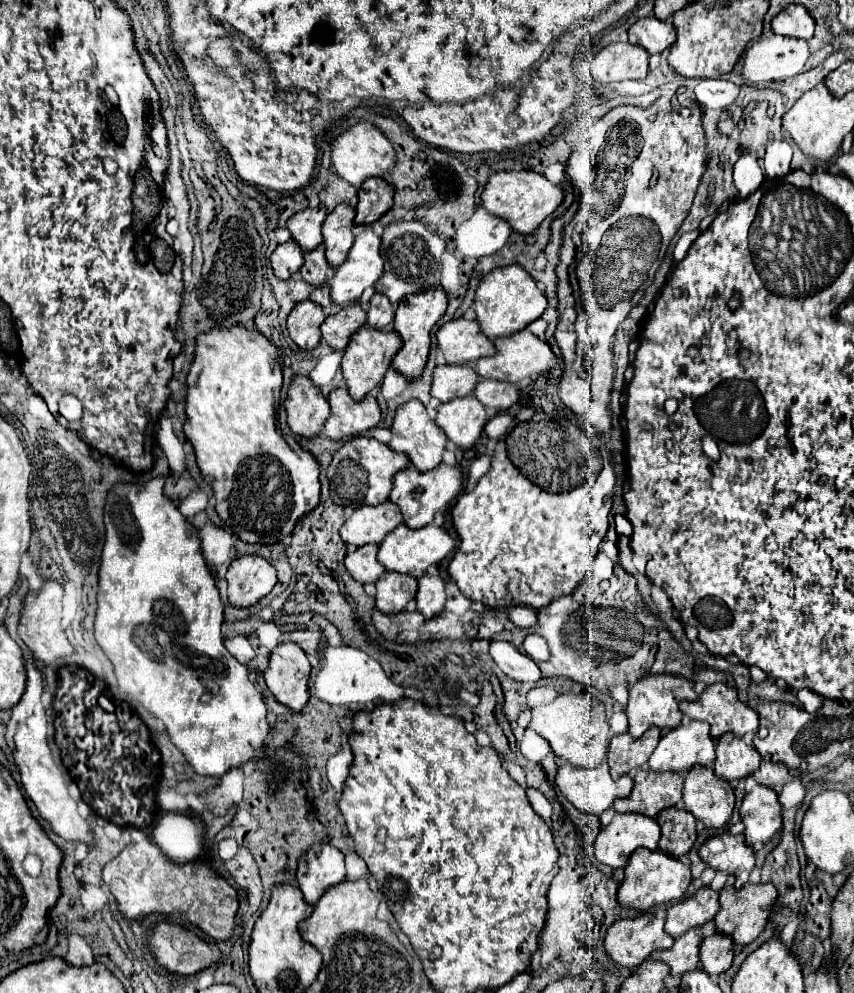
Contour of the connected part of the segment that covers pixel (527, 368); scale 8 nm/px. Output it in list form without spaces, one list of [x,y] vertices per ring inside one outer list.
[[[522,329],[516,335],[498,337],[494,341],[494,345],[496,345],[496,355],[478,359],[478,371],[480,371],[480,377],[484,377],[484,379],[498,379],[498,381],[518,383],[524,377],[540,375],[540,373],[544,373],[544,371],[548,371],[556,365],[556,355],[552,353],[550,345],[546,341],[538,339],[536,335],[532,335],[528,329]]]

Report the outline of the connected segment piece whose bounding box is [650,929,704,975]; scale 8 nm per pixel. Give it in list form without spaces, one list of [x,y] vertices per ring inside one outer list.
[[[690,929],[680,939],[676,939],[676,943],[670,949],[656,951],[650,957],[666,963],[672,969],[672,975],[682,975],[686,971],[694,971],[700,961],[698,951],[700,951],[702,939],[704,939],[704,935],[700,929]]]

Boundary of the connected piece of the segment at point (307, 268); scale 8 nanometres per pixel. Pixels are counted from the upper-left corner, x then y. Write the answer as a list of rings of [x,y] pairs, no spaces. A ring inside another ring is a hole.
[[[318,245],[314,251],[304,253],[304,265],[300,269],[300,277],[314,287],[324,285],[328,271],[328,261],[324,257],[324,245]]]

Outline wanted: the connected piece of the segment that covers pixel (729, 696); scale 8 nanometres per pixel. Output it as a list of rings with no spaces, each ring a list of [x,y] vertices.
[[[726,683],[706,687],[696,701],[682,701],[680,711],[692,719],[710,723],[714,739],[724,733],[744,737],[750,731],[758,731],[758,713],[738,699],[736,687]]]

